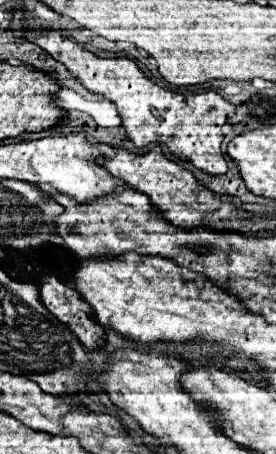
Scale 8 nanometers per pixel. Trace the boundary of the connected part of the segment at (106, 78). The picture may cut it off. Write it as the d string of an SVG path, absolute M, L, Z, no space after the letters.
M103 58L103 76L99 76L99 80L89 80L83 86L91 94L99 94L117 104L119 116L123 118L125 134L139 150L147 148L149 144L161 144L179 158L191 160L199 170L207 174L217 176L227 172L229 166L221 152L221 128L227 122L227 112L231 112L235 106L221 94L209 90L189 94L185 98L179 92L161 88L151 82L129 58Z

